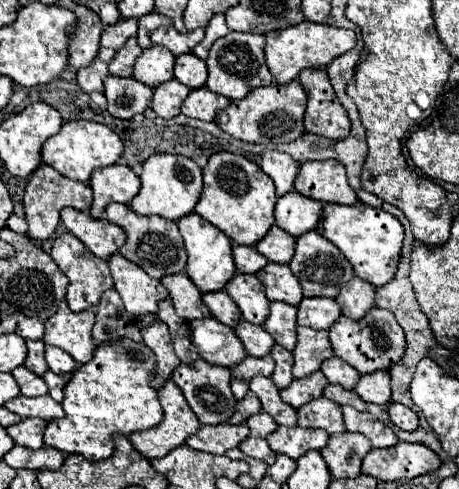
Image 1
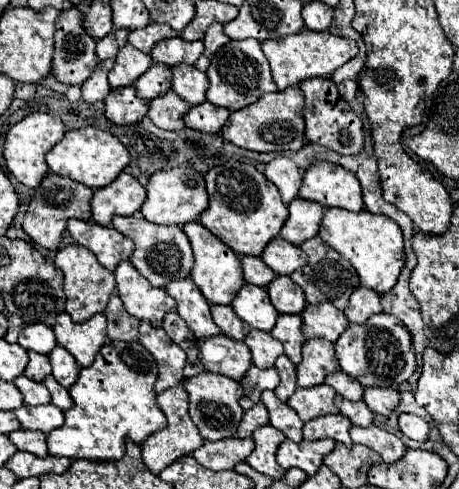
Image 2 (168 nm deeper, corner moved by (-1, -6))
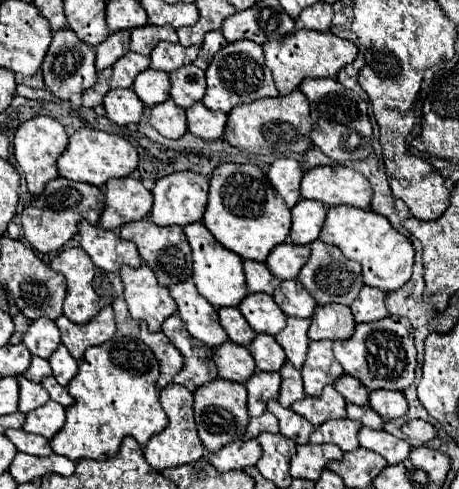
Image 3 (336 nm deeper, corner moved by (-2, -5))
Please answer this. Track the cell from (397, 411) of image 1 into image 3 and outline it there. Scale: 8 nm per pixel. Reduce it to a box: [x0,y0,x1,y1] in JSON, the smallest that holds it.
[402,419,436,443]

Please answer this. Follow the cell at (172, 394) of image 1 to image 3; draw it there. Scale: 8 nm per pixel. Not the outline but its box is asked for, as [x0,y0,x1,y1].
[144,383,204,471]

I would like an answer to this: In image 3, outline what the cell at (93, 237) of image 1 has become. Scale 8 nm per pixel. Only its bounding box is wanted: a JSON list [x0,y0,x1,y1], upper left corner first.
[80,223,140,273]

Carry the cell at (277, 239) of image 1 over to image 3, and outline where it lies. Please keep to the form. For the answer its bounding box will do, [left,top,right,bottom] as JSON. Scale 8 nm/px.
[266,243,310,279]

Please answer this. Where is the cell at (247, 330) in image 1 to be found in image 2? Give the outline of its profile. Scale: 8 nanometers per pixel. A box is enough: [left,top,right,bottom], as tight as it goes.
[245,330,283,368]

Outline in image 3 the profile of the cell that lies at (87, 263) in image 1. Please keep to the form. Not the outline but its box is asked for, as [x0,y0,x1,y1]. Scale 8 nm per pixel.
[50,249,122,325]

